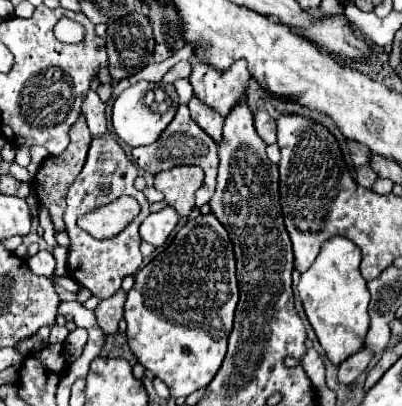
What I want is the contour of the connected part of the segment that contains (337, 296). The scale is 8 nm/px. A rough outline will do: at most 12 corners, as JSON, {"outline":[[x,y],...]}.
{"outline":[[333,237],[297,285],[333,365],[365,347],[359,247]]}

